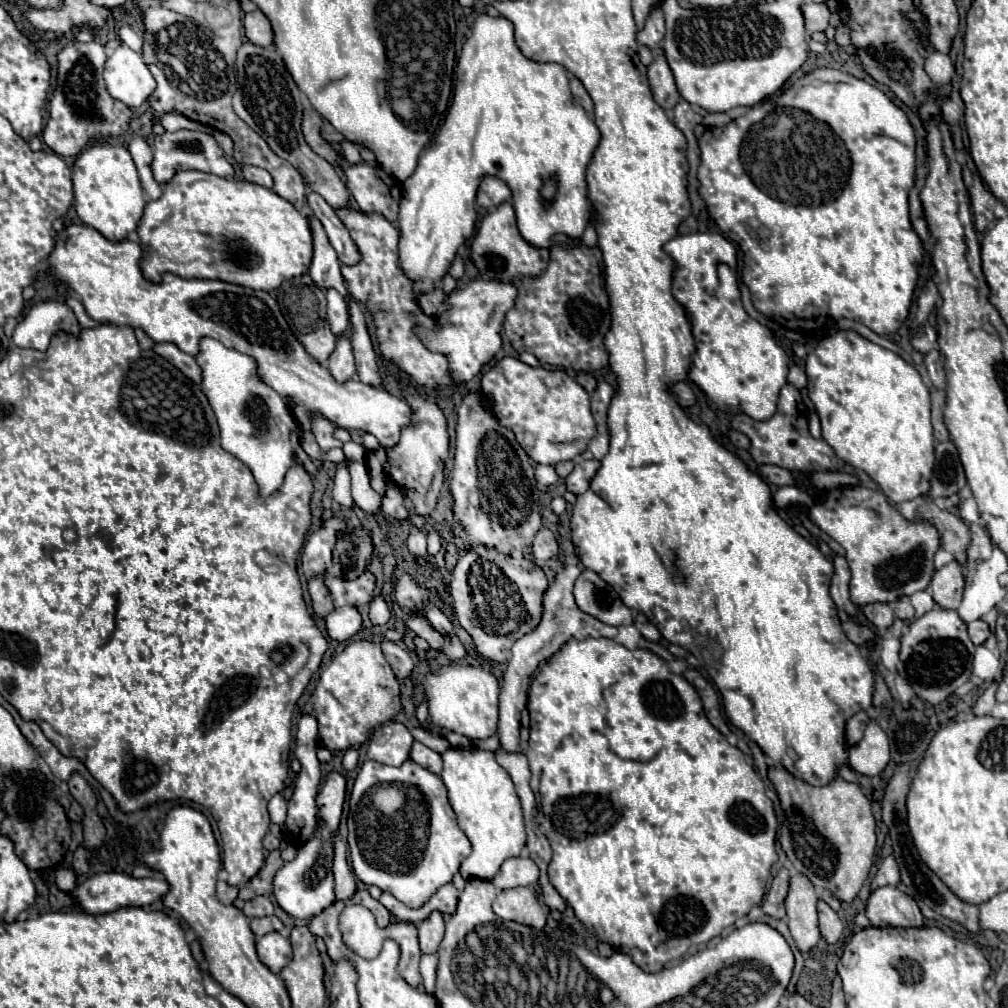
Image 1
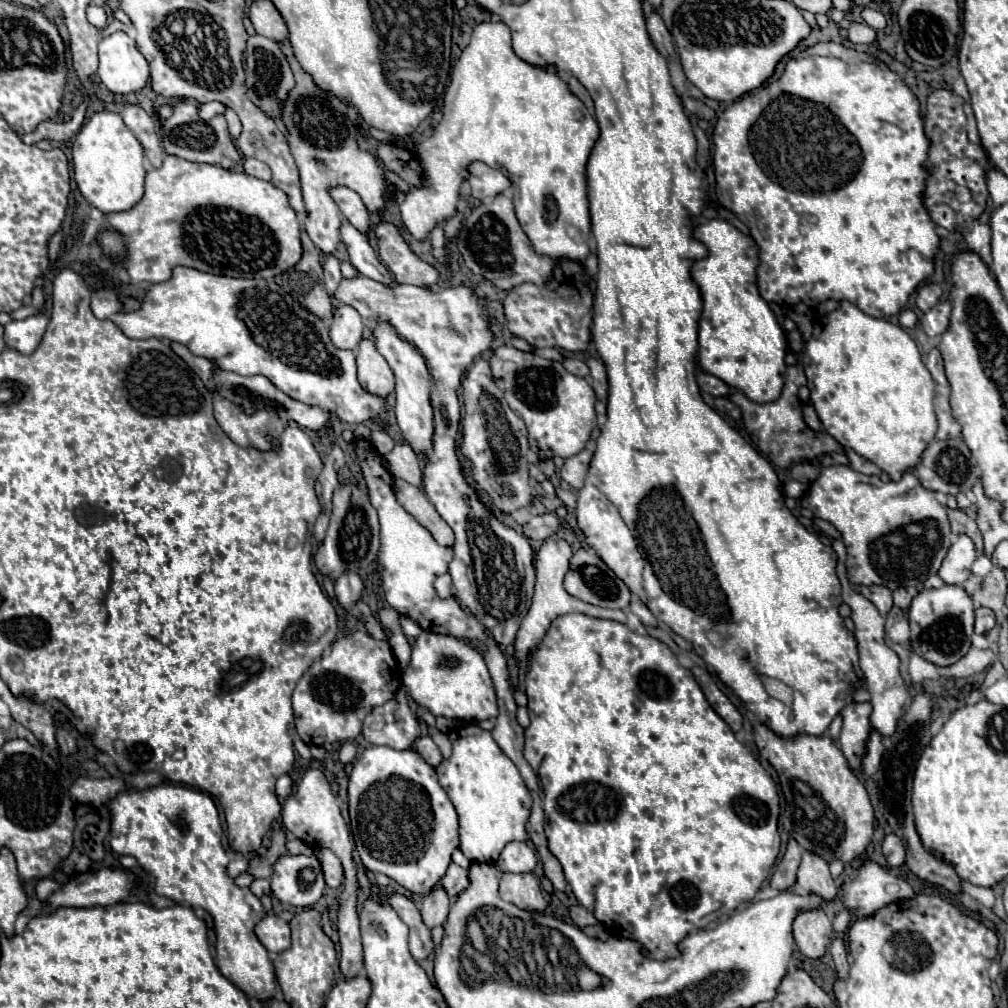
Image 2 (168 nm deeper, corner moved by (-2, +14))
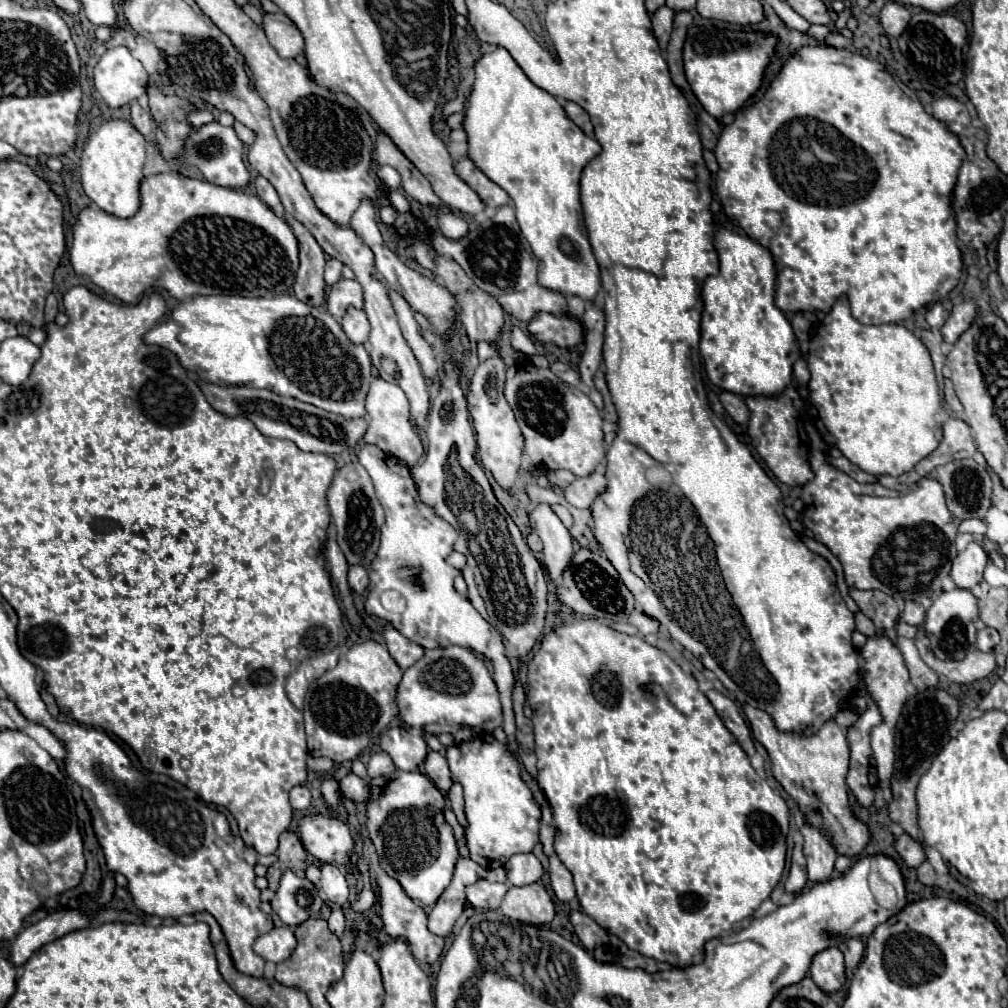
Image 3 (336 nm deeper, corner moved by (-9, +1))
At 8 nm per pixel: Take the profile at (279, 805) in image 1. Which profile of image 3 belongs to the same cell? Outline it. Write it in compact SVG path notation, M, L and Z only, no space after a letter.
M297 785L297 787L293 787L293 789L289 791L289 801L291 801L291 807L293 807L293 809L303 811L303 809L307 809L309 803L311 803L311 793L309 793L309 789L307 789L305 785Z

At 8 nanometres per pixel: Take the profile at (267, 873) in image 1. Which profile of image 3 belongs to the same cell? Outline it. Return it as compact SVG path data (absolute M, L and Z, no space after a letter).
M293 831L281 833L279 849L277 849L277 861L267 871L269 889L277 891L279 879L281 879L285 869L295 871L295 875L305 875L305 871L307 871L307 857L309 855L307 855L301 839Z

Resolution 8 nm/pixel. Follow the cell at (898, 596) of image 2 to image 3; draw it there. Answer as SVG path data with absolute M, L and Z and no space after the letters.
M907 601L905 609L903 609L903 619L909 625L921 625L925 621L925 607L915 601Z

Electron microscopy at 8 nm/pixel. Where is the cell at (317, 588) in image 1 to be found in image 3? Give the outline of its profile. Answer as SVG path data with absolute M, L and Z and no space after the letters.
M351 461L335 473L335 479L327 491L327 503L337 527L337 545L345 553L349 565L363 565L369 569L379 547L379 529L385 515L381 503L375 497L371 477L361 463Z

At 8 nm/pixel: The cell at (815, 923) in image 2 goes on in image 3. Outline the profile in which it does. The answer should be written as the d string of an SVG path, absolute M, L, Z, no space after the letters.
M837 947L817 953L811 963L811 979L823 993L835 995L845 983L843 953Z

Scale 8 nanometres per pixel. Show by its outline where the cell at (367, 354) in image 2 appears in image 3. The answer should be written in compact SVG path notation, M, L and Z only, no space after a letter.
M381 377L373 379L369 395L367 395L367 415L369 415L369 429L363 437L365 443L373 443L377 447L381 447L385 453L403 459L409 467L415 467L423 455L423 445L421 445L421 437L417 433L417 427L413 423L409 423L409 401L405 397L405 393L397 387L391 385L387 381L383 381Z

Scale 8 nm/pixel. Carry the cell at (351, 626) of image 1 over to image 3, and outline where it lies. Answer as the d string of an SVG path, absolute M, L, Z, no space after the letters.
M349 567L349 587L357 593L367 591L369 587L369 577L365 567Z

